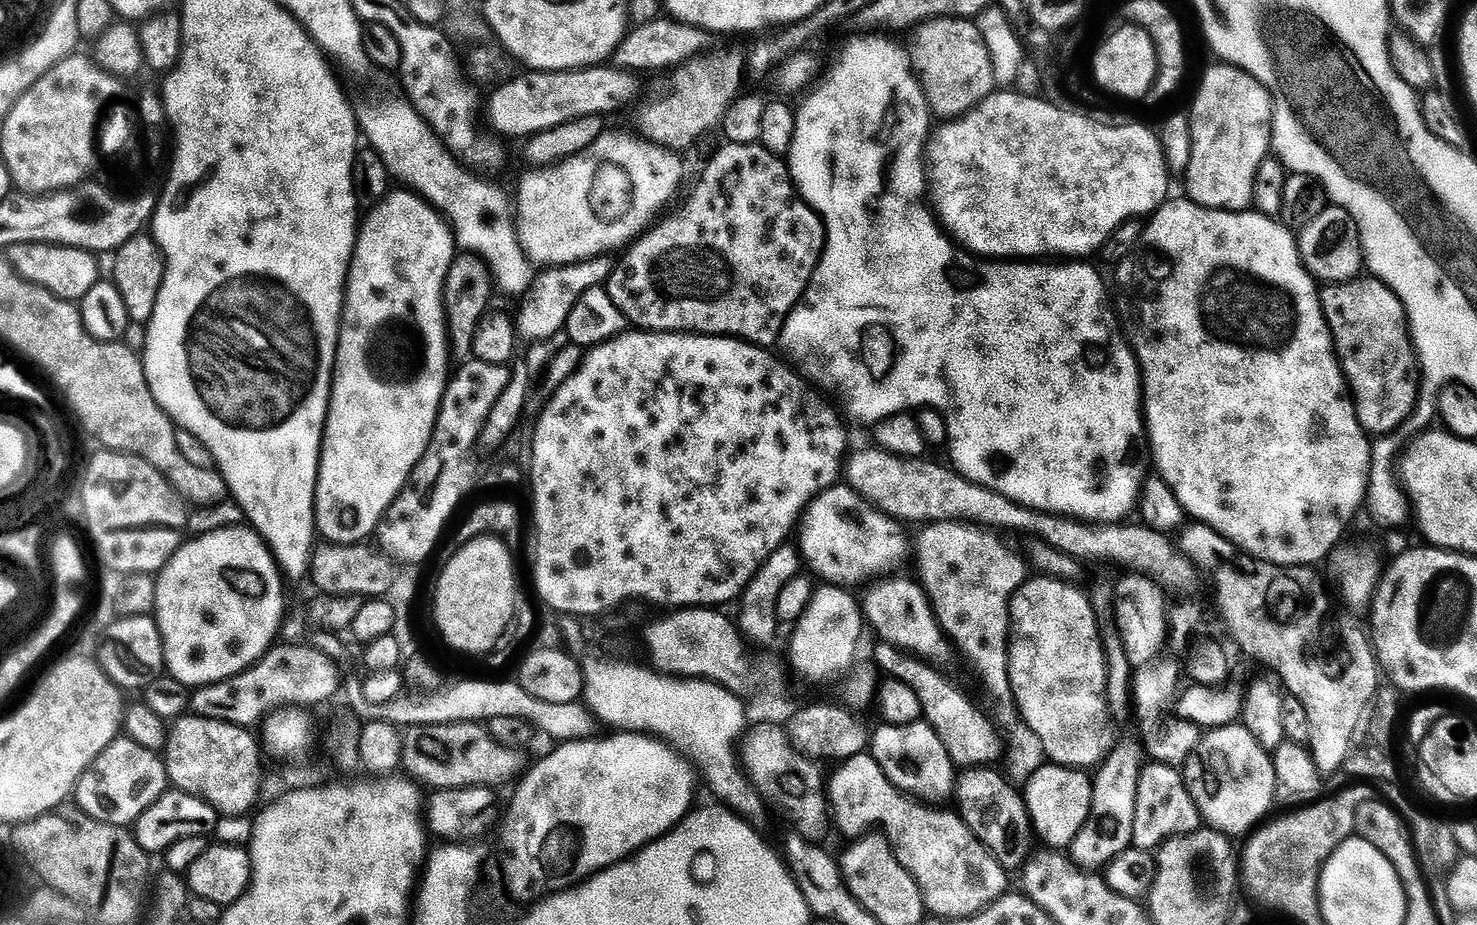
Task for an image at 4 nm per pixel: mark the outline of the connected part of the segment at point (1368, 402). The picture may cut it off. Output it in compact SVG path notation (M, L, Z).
M1357 278L1348 280L1345 284L1329 284L1320 288L1320 305L1324 311L1324 317L1328 323L1328 329L1332 335L1332 344L1336 347L1336 359L1340 362L1340 369L1344 372L1347 391L1352 397L1352 403L1356 406L1356 417L1365 432L1373 437L1384 437L1394 433L1396 429L1403 425L1410 418L1413 411L1416 410L1416 403L1420 396L1422 387L1422 372L1414 372L1414 390L1408 384L1408 360L1400 360L1396 372L1394 368L1384 372L1384 376L1380 376L1380 382L1376 378L1374 382L1374 350L1382 350L1382 342L1388 350L1388 342L1394 340L1396 330L1400 330L1402 318L1408 318L1406 310L1402 306L1402 302L1392 290L1381 281L1375 278Z

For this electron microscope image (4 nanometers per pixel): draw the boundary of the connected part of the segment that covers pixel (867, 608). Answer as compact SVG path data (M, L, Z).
M900 578L885 579L868 590L868 597L862 600L862 615L865 621L871 628L873 626L883 643L893 644L925 662L946 659L950 640L940 625L936 611L932 609L932 601L915 579L896 579Z

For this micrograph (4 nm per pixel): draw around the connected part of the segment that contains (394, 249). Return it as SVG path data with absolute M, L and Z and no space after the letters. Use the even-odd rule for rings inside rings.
M396 190L389 191L388 195L371 209L372 212L368 217L363 217L362 223L359 225L356 233L356 249L352 252L352 264L348 268L348 284L344 288L344 311L340 318L340 341L336 343L336 366L332 374L332 401L328 403L328 421L324 423L324 442L322 451L320 453L320 476L316 479L316 526L319 535L323 537L327 543L330 544L350 544L353 546L359 545L364 542L368 535L375 533L380 527L381 520L388 515L388 508L393 502L396 501L396 495L403 490L404 485L408 483L410 474L414 470L414 466L424 457L424 452L428 448L428 443L432 437L432 431L436 425L436 415L440 412L440 403L444 397L444 392L448 388L450 379L450 368L448 372L448 352L450 353L450 343L448 334L448 322L444 310L444 283L448 278L448 271L450 271L452 262L458 255L458 245L453 229L450 227L449 221L445 219L441 213L437 212L423 196L411 191L400 190L404 192L396 192Z

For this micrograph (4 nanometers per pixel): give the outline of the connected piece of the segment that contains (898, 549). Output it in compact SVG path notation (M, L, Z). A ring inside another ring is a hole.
M833 486L808 505L798 528L798 547L807 567L809 564L811 571L824 579L821 581L856 590L859 584L868 586L899 573L896 571L908 560L908 536L904 528L901 521L863 500L854 489Z

